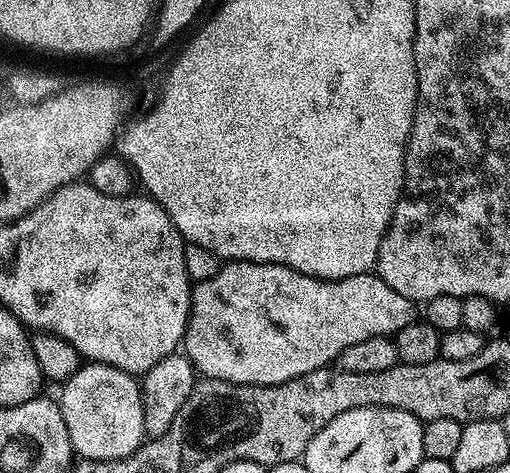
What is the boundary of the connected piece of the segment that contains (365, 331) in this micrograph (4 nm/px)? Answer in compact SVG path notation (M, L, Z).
M237 260L224 263L219 272L213 274L213 278L200 280L192 287L191 309L181 348L200 377L209 380L224 380L234 384L280 384L289 382L301 374L309 374L318 368L334 365L345 349L349 346L357 346L357 342L365 342L365 338L394 337L396 332L400 332L417 319L415 308L416 305L409 298L405 298L405 294L397 294L393 286L385 286L383 279L371 272L340 280L319 280L316 276L306 276L297 270L286 268L284 264L255 264L252 260Z

